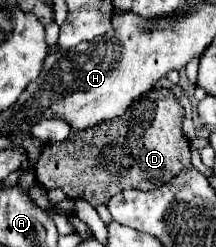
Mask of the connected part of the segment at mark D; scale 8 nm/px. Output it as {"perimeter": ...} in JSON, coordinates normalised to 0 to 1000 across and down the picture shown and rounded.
{"perimeter":[[[699,360],[690,377],[662,377],[616,425],[597,425],[588,457],[551,474],[542,490],[468,498],[449,514],[394,522],[394,530],[329,530],[329,547],[282,579],[218,579],[190,611],[181,652],[162,660],[162,709],[171,733],[208,765],[292,765],[319,806],[394,806],[431,838],[495,830],[505,806],[579,765],[727,765],[764,741],[782,741],[819,700],[847,700],[847,684],[884,668],[884,611],[875,611],[875,563],[847,547],[838,522],[847,498],[847,433],[829,425],[819,393],[782,360]]]}

